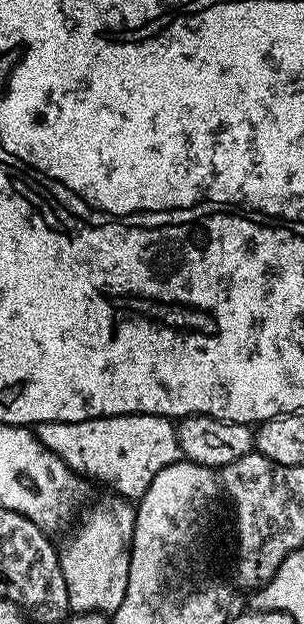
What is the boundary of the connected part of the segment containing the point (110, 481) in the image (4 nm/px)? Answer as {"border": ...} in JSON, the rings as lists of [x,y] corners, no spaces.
{"border":[[[113,415],[111,419],[85,419],[71,423],[48,421],[36,427],[38,440],[60,457],[75,473],[111,487],[115,496],[127,501],[144,497],[160,469],[183,458],[175,424],[164,415]]]}

